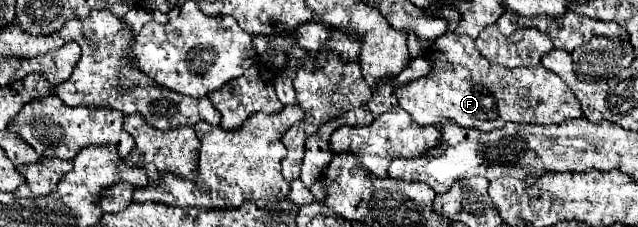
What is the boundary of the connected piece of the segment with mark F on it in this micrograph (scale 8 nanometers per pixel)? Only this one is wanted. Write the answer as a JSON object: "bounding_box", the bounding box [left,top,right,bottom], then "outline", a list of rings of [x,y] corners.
{"bounding_box":[394,32,582,132],"outline":[[[456,32],[444,34],[444,36],[436,38],[436,50],[430,48],[426,52],[426,58],[432,62],[430,74],[418,78],[418,80],[408,80],[394,90],[394,96],[398,98],[400,108],[404,108],[416,124],[438,126],[442,120],[454,120],[458,126],[490,132],[490,130],[502,128],[506,122],[544,124],[546,126],[546,124],[558,124],[558,122],[572,120],[572,118],[582,118],[582,110],[580,110],[576,96],[554,72],[546,70],[542,64],[532,66],[532,68],[520,66],[520,68],[504,70],[502,66],[488,62],[484,56],[480,56],[472,36],[462,36]]]}

